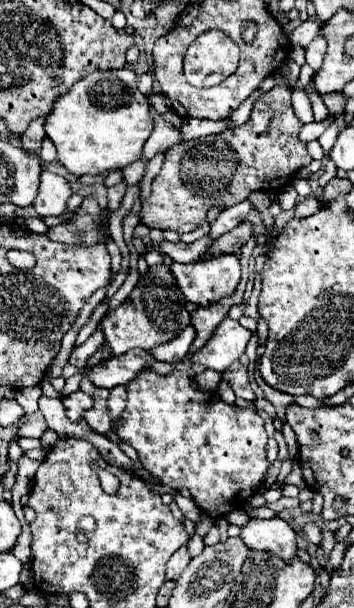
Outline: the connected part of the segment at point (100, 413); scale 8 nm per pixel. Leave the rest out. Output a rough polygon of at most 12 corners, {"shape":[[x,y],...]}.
{"shape":[[96,391],[94,407],[84,419],[96,433],[106,435],[112,429],[106,399]]}

